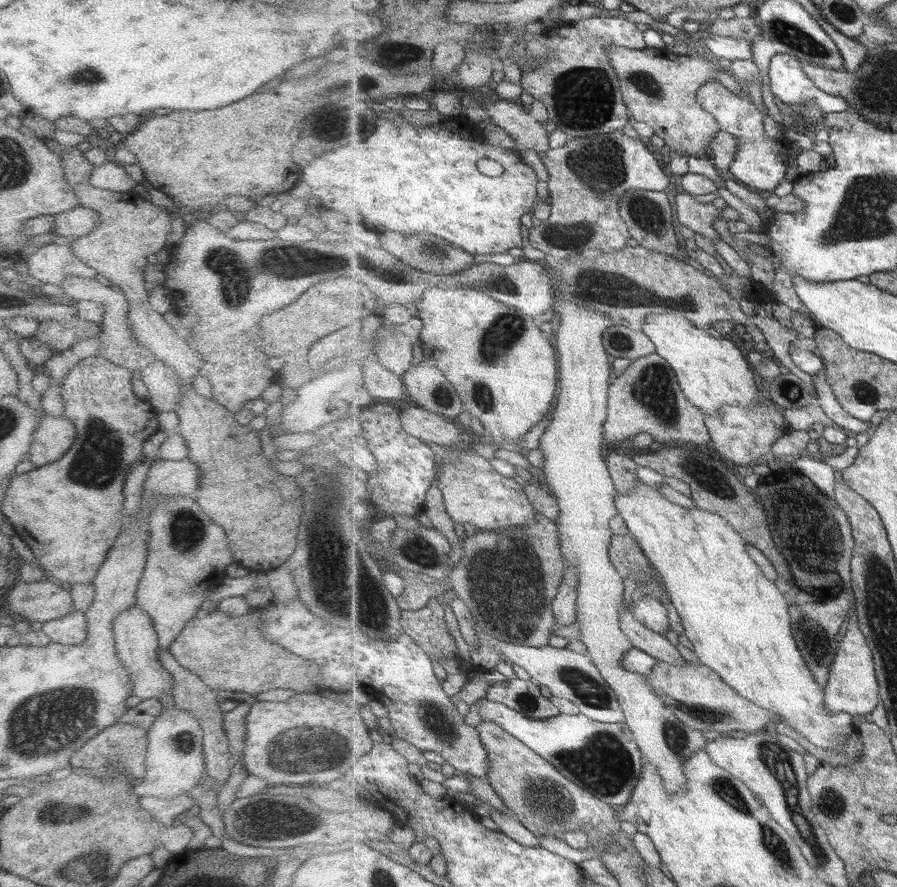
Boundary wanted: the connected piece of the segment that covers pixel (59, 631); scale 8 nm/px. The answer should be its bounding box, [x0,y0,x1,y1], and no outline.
[41,610,86,645]

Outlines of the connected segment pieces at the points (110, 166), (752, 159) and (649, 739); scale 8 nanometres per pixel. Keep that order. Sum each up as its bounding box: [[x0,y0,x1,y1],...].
[[88,161,136,192],[698,83,793,192],[539,299,709,793]]

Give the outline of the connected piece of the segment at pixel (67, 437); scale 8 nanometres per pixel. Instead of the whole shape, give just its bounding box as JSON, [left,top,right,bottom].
[26,415,75,467]

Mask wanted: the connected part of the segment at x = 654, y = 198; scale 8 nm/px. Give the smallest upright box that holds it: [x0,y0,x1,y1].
[620,189,681,257]

